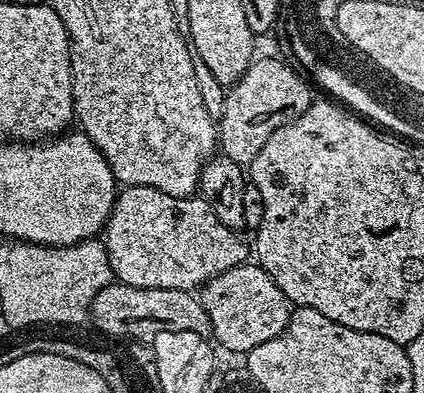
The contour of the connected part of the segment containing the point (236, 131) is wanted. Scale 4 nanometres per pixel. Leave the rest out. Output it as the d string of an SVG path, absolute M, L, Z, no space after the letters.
M256 56L245 71L245 75L241 75L239 82L226 90L225 107L222 115L217 119L217 145L222 156L233 159L233 163L238 165L250 166L251 160L259 154L261 147L265 147L269 135L273 135L277 127L293 120L310 107L313 100L312 86L305 80L304 74L294 64L291 65L286 65L275 57Z

